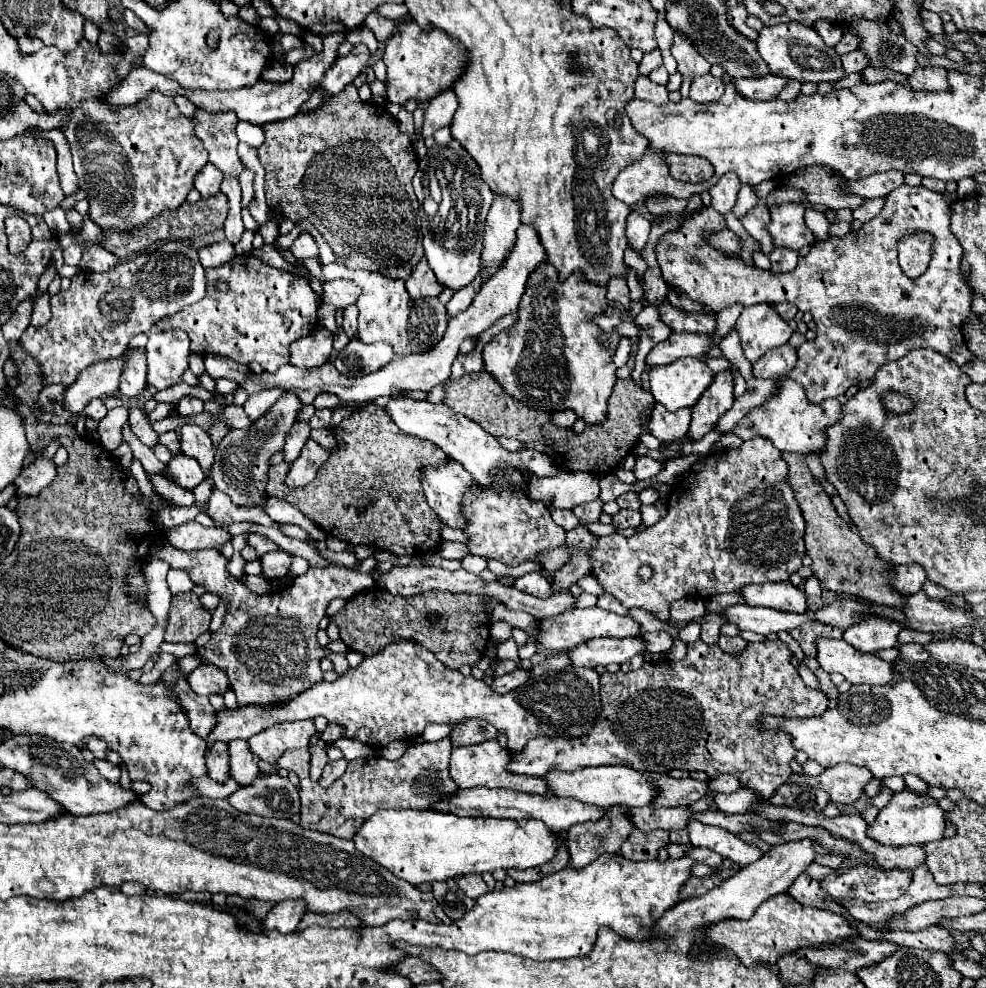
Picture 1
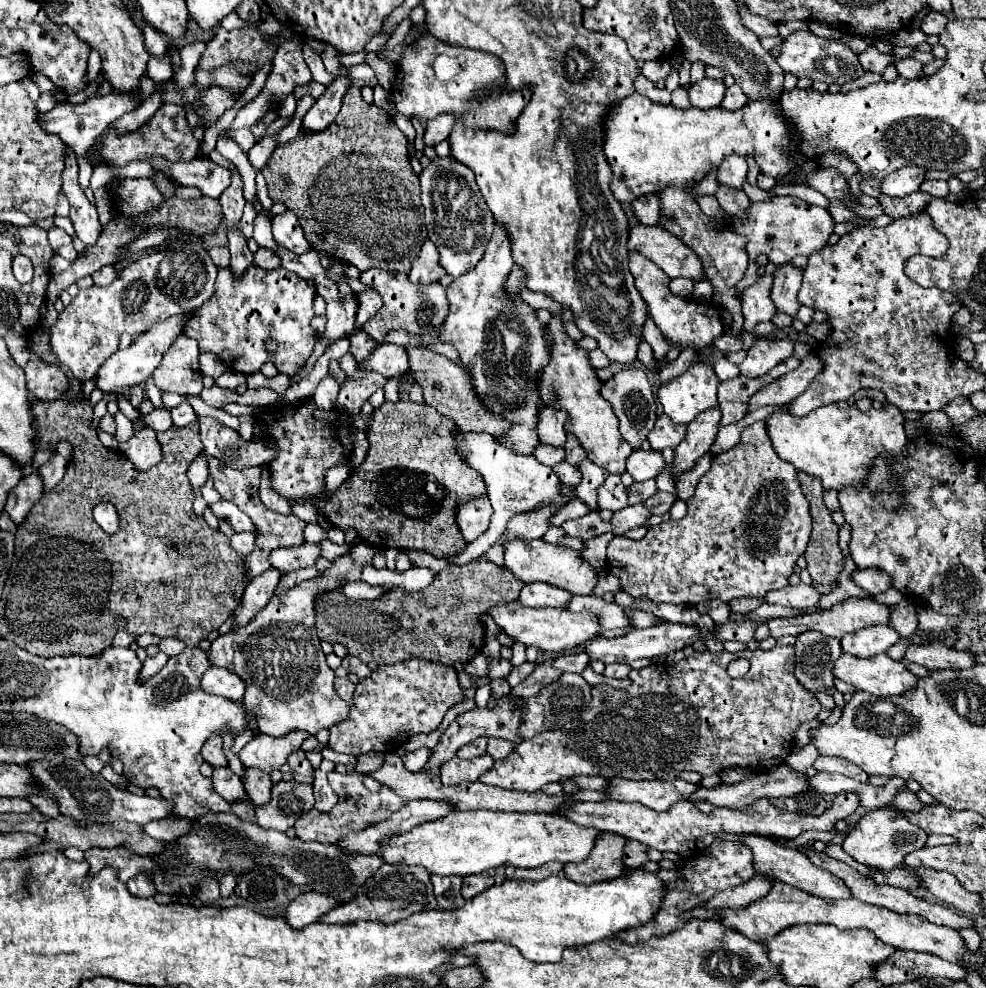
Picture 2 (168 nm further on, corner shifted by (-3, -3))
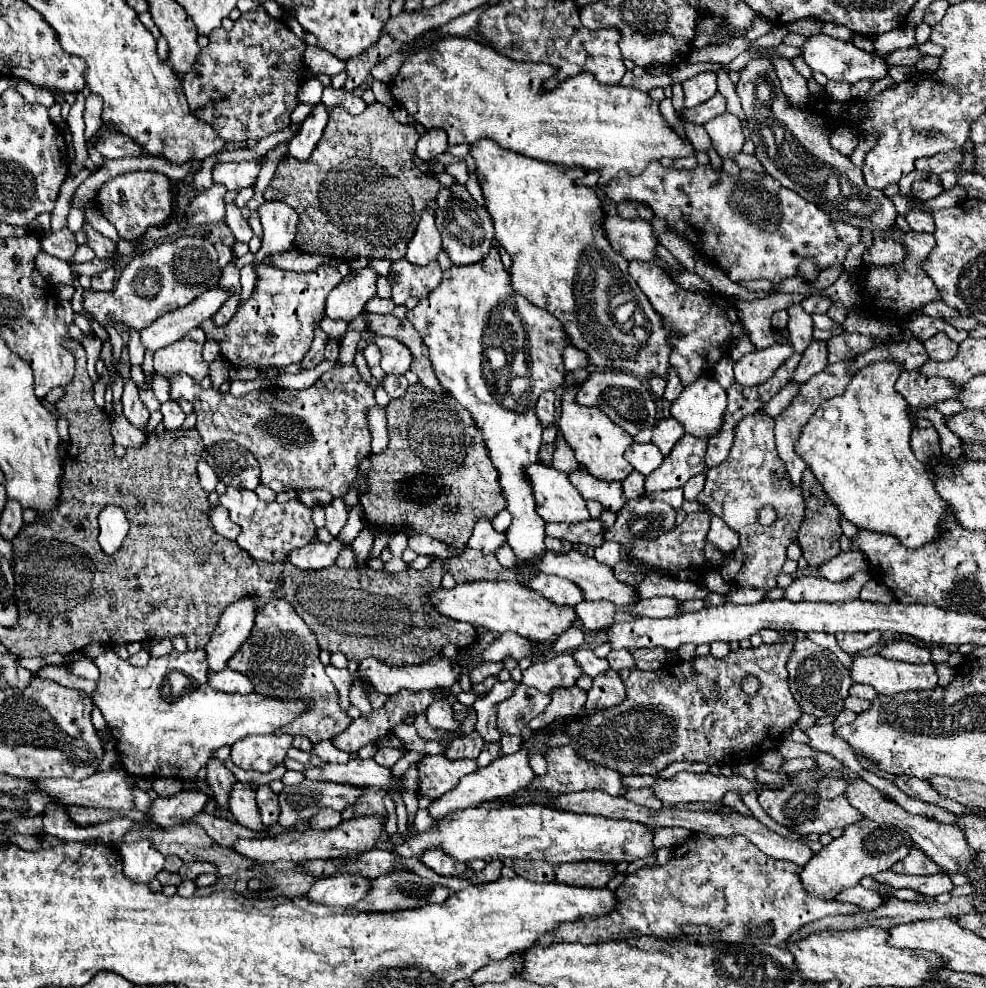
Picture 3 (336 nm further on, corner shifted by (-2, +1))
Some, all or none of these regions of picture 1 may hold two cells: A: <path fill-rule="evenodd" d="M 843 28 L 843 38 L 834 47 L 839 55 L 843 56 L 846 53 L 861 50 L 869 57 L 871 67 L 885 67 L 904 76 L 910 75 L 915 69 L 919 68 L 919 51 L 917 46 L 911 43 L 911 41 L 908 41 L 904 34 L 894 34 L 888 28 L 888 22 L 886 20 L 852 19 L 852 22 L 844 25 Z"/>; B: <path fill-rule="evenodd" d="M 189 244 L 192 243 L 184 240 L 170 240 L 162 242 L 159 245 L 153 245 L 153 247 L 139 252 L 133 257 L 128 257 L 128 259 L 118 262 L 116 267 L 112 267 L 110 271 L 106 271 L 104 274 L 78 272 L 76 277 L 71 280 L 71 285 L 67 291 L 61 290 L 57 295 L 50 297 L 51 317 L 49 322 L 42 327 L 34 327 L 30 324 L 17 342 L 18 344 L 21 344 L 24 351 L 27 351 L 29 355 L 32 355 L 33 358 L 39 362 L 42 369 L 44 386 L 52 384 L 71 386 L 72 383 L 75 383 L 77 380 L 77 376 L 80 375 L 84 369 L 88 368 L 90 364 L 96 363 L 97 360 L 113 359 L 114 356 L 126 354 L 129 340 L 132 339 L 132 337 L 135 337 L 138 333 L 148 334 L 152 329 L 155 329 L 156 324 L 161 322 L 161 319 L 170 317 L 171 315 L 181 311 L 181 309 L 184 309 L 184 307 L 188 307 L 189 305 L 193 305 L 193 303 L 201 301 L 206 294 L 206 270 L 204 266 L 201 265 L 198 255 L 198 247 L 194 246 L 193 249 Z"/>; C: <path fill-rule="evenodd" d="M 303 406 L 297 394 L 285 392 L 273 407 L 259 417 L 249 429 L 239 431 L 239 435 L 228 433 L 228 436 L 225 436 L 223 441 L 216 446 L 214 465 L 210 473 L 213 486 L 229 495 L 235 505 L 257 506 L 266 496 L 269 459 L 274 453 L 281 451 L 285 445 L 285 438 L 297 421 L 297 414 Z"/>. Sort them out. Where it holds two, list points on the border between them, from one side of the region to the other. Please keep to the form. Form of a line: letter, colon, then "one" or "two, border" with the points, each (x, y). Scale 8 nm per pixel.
A: two, border (844, 31), (851, 29), (858, 35), (860, 49)
B: one
C: one

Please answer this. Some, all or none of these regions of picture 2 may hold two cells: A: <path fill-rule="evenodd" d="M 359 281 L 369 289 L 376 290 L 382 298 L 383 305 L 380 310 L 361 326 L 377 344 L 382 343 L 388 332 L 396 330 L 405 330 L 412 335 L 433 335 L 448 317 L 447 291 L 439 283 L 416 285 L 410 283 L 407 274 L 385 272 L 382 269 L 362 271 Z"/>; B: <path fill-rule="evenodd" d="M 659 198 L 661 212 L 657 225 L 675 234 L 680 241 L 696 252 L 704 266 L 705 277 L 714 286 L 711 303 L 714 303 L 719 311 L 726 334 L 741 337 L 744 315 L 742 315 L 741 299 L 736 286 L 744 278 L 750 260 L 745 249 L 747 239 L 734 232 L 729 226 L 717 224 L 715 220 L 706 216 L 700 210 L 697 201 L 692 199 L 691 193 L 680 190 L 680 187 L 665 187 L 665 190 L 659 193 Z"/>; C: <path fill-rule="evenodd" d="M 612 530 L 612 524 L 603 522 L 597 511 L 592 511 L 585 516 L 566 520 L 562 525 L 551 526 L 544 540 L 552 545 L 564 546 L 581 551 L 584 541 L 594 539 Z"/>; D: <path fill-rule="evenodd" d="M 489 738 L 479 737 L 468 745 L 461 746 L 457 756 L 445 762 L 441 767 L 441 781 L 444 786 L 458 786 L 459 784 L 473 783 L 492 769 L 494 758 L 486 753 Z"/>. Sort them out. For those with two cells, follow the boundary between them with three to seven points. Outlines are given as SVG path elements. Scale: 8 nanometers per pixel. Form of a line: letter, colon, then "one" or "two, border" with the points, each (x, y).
A: one
B: one
C: two, border (562, 525), (566, 533), (570, 536), (579, 537), (583, 541)
D: two, border (486, 753), (468, 758), (456, 757)

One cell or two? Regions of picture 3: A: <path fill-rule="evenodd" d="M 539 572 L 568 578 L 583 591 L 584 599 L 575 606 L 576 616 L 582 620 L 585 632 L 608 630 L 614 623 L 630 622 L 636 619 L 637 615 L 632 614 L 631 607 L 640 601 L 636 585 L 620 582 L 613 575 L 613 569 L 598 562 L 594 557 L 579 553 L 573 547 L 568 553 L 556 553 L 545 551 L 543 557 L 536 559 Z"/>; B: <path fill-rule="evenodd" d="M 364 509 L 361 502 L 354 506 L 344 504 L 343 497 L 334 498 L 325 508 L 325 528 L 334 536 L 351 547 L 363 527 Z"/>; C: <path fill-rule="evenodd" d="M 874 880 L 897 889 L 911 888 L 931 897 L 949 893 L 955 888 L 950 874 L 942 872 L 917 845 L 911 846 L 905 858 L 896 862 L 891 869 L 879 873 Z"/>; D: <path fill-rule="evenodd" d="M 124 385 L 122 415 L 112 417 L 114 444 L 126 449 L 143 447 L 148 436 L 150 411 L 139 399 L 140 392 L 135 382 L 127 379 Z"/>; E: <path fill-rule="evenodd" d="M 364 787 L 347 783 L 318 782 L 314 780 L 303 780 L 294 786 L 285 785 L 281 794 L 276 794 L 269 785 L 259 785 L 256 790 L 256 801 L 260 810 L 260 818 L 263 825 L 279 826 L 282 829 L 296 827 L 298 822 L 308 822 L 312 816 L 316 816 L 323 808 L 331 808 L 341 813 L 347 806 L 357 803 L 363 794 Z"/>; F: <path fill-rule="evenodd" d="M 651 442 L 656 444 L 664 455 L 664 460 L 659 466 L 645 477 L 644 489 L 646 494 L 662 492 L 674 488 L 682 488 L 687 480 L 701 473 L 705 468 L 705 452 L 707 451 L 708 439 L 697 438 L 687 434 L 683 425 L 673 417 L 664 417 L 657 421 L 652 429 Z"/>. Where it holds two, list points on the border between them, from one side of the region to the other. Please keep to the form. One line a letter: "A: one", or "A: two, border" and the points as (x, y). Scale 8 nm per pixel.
A: two, border (583, 599), (588, 601), (606, 600), (614, 608), (614, 622)
B: two, border (346, 505), (347, 518), (344, 526), (336, 536)
C: two, border (890, 869), (897, 873), (915, 875), (931, 875), (941, 872)
D: two, border (121, 416), (130, 424), (146, 431)
E: two, border (278, 794), (279, 815), (277, 825)
F: two, border (685, 432), (674, 445), (665, 457)

